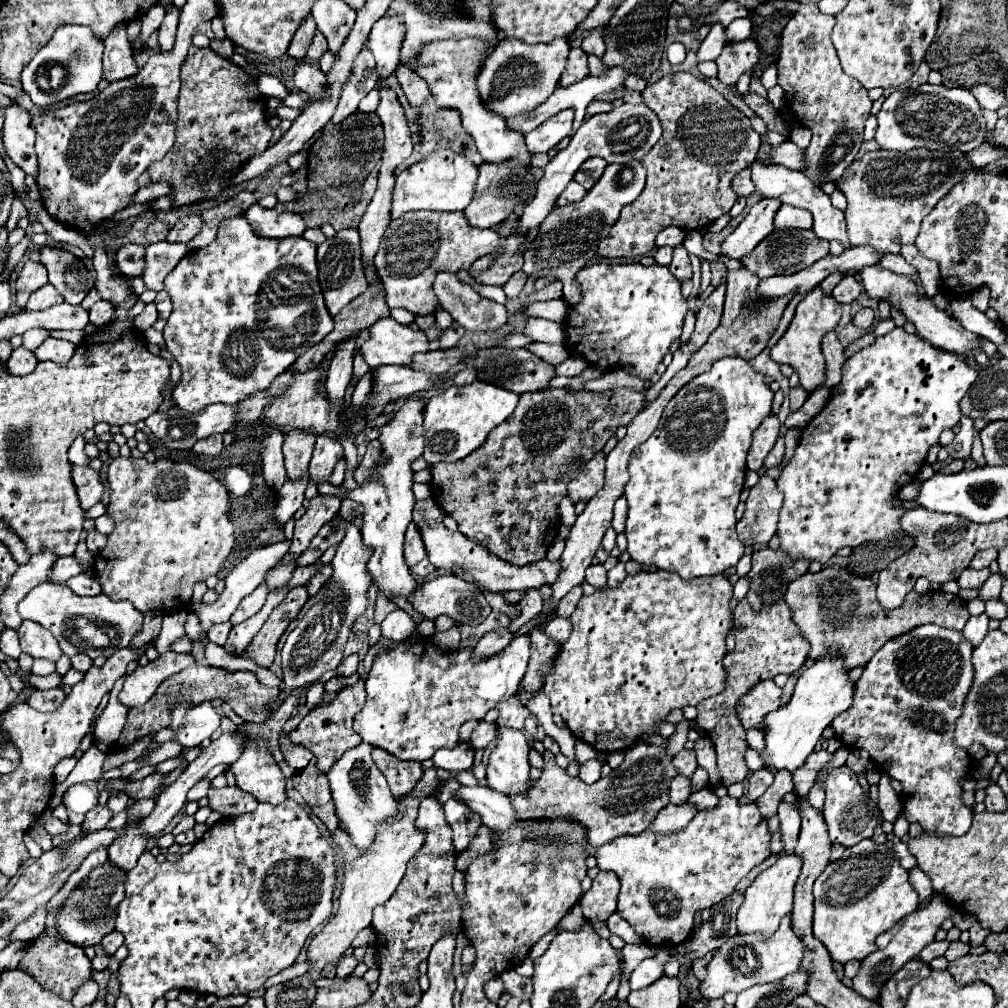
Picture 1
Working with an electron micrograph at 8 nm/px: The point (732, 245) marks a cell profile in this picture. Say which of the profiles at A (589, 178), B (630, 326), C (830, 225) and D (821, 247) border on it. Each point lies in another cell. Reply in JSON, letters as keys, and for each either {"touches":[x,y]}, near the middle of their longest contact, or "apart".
{"A":"apart","B":"apart","C":{"touches":[774,198]},"D":{"touches":[757,245]}}

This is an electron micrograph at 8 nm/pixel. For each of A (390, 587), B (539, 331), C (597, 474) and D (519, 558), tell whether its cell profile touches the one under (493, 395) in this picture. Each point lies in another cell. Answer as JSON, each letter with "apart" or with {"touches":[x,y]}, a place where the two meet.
{"A":{"touches":[422,431]},"B":"apart","C":"apart","D":{"touches":[482,443]}}

